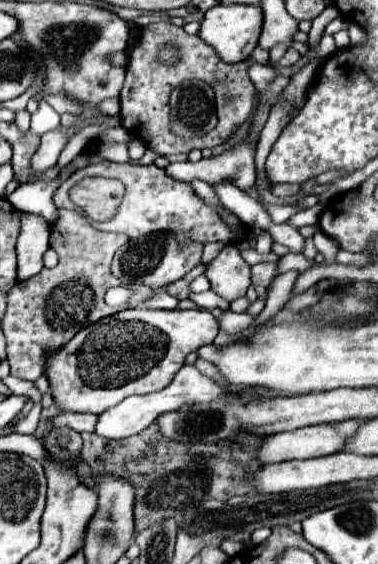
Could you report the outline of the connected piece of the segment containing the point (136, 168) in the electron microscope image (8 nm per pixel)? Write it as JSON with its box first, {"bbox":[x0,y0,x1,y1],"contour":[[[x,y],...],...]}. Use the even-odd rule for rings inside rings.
{"bbox":[53,163,235,243],"contour":[[[95,163],[89,165],[81,171],[75,171],[53,195],[53,203],[57,207],[67,207],[67,209],[77,209],[69,197],[67,191],[71,189],[71,185],[75,185],[79,179],[83,177],[111,177],[111,179],[119,179],[125,185],[125,197],[121,201],[121,205],[117,207],[117,213],[113,219],[105,221],[105,223],[93,223],[97,229],[101,231],[115,231],[115,233],[125,233],[131,239],[139,237],[139,235],[147,235],[153,231],[173,231],[179,239],[193,239],[199,243],[211,243],[211,241],[225,241],[225,243],[233,243],[235,241],[235,231],[231,231],[221,217],[217,215],[215,209],[203,205],[203,201],[193,193],[191,185],[175,181],[171,177],[167,177],[165,169],[159,169],[155,165],[135,165],[135,163]]]}

